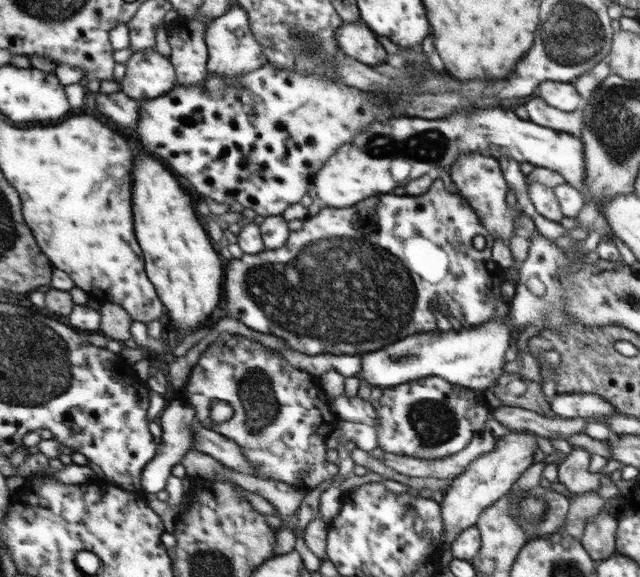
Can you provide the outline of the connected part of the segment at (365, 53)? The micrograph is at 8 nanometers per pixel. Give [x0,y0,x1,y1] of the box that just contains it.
[336,21,387,65]

